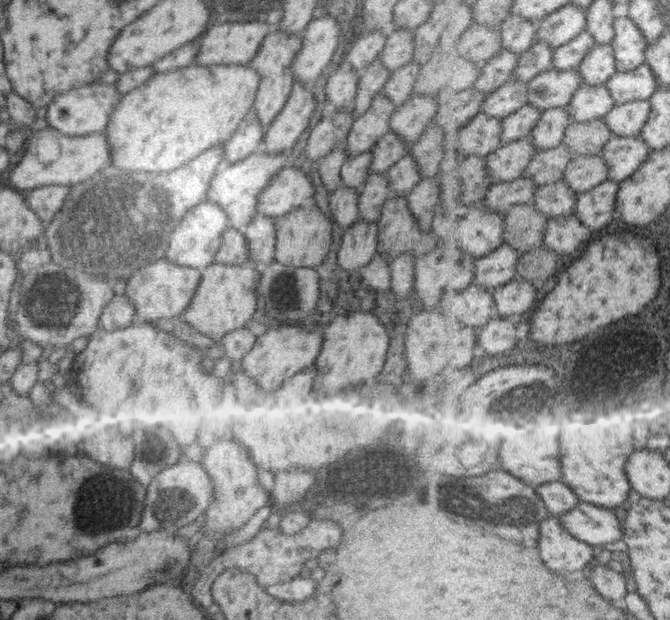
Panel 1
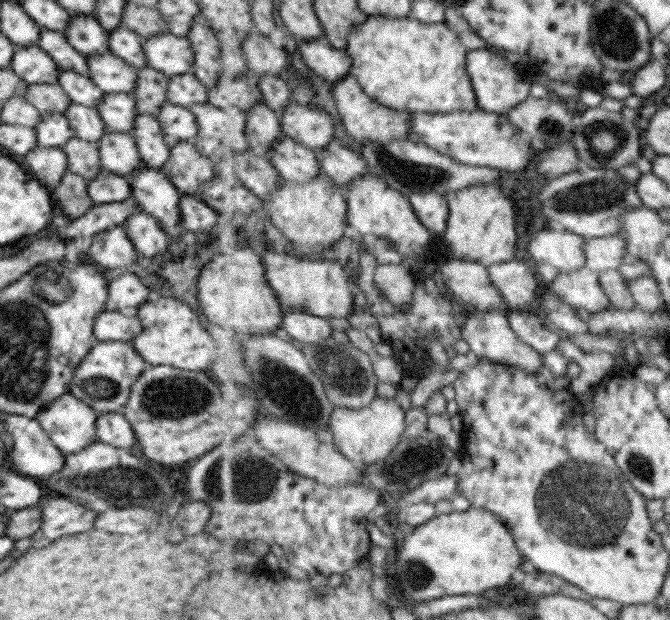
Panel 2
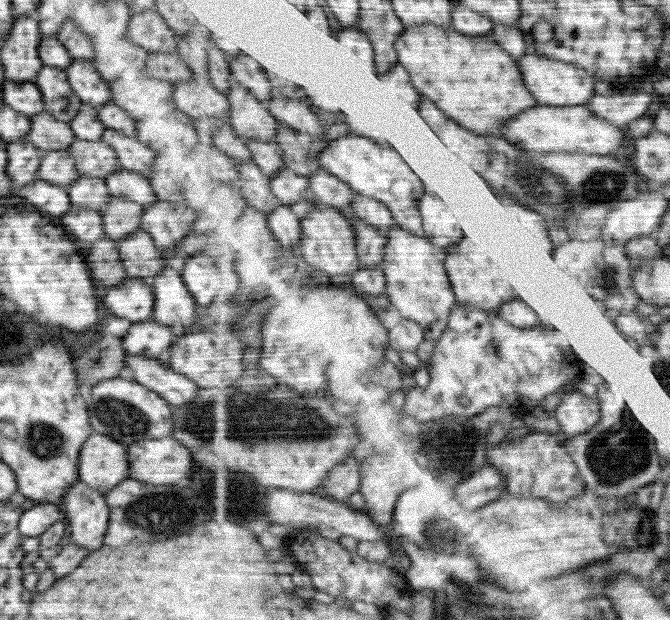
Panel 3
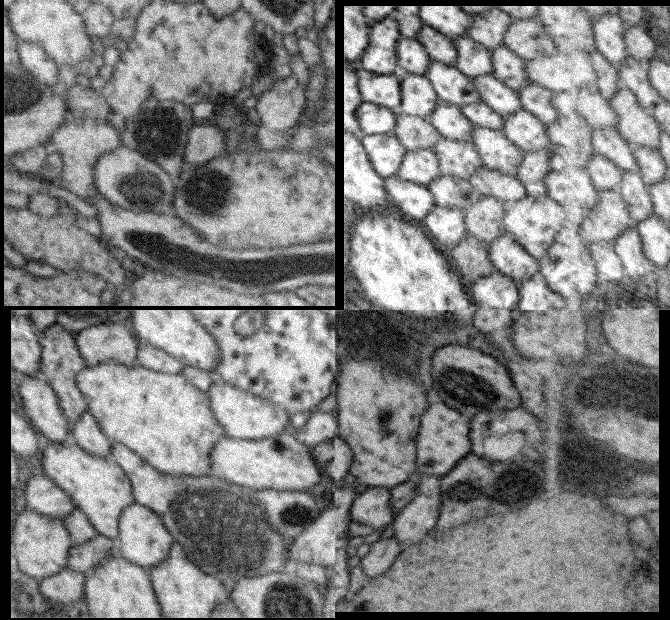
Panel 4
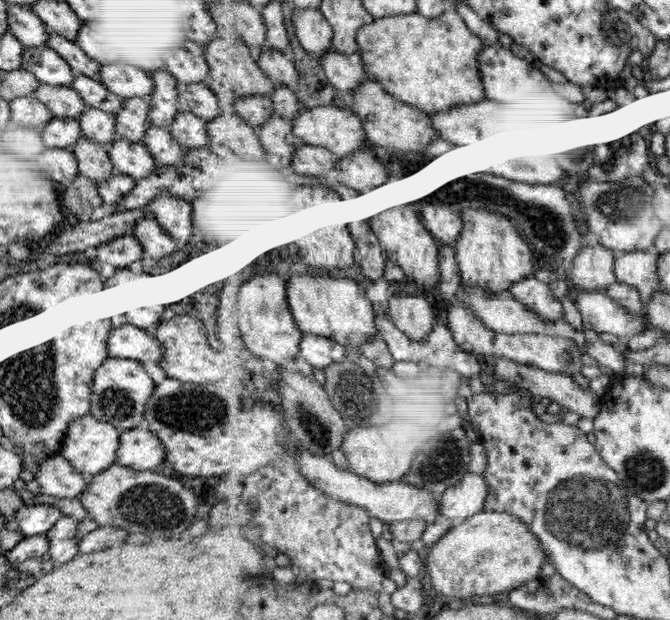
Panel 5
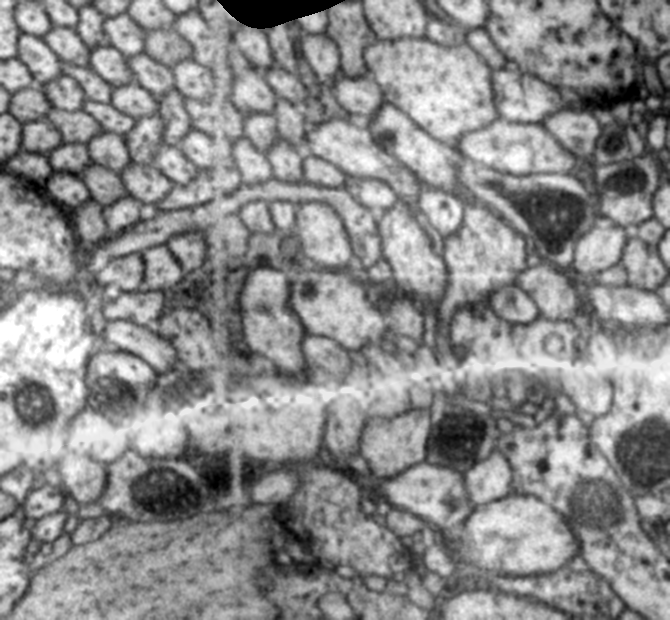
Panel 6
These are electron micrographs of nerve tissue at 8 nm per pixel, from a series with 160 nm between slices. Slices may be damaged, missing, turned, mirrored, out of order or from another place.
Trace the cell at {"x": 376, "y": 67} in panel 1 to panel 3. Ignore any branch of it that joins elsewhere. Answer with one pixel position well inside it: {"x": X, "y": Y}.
{"x": 246, "y": 69}

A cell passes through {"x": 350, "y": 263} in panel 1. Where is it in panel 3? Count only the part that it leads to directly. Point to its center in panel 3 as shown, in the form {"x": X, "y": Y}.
{"x": 286, "y": 226}

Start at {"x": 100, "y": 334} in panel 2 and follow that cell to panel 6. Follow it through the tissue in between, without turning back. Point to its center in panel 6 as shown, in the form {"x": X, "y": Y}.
{"x": 131, "y": 338}

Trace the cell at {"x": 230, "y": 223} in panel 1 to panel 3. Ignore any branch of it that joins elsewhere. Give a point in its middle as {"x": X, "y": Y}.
{"x": 378, "y": 170}

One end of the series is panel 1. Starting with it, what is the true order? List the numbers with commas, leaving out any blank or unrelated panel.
1, 4, 3, 6, 5, 2

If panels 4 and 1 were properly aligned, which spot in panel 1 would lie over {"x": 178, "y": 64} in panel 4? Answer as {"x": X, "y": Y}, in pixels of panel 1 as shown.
{"x": 168, "y": 378}

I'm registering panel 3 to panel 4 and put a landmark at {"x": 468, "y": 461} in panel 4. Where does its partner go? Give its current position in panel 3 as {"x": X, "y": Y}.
{"x": 139, "y": 490}

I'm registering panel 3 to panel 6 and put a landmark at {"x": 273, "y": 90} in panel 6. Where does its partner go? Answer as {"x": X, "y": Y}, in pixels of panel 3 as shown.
{"x": 255, "y": 102}

